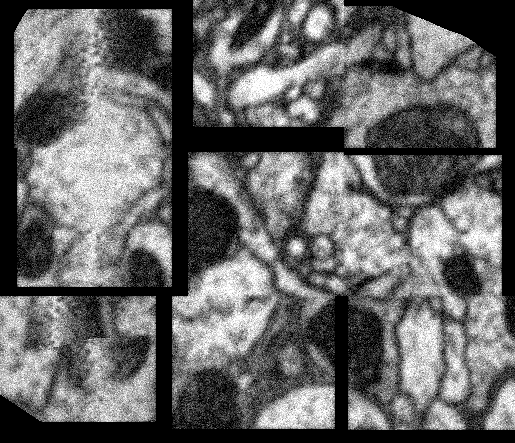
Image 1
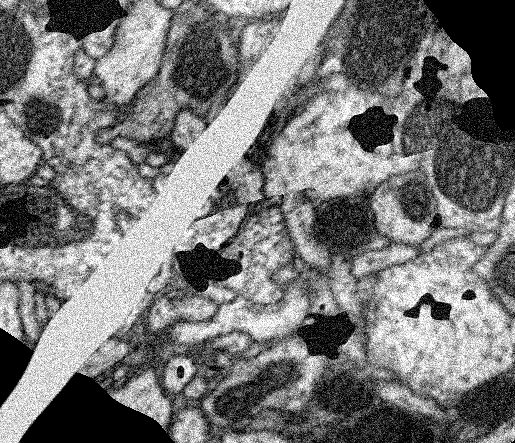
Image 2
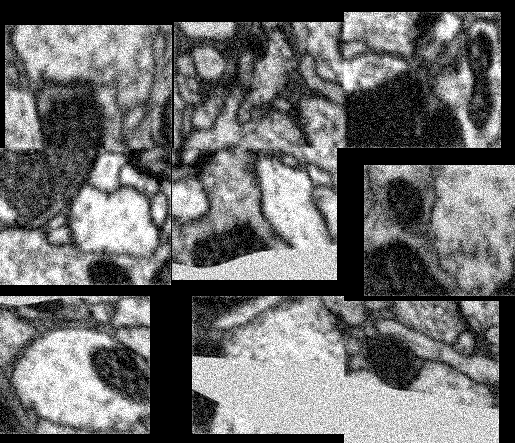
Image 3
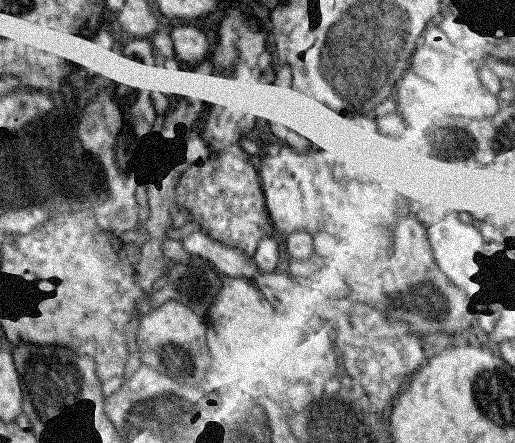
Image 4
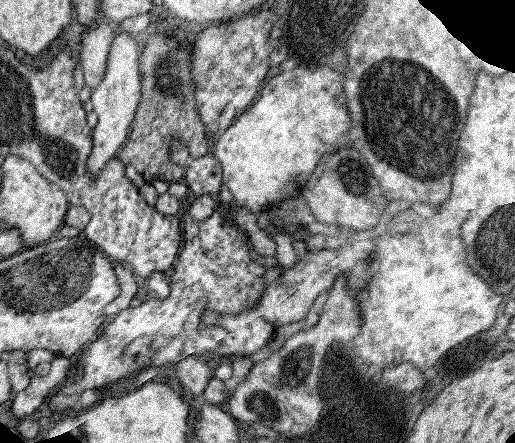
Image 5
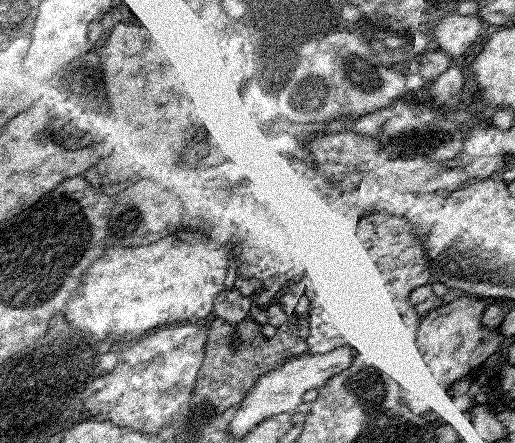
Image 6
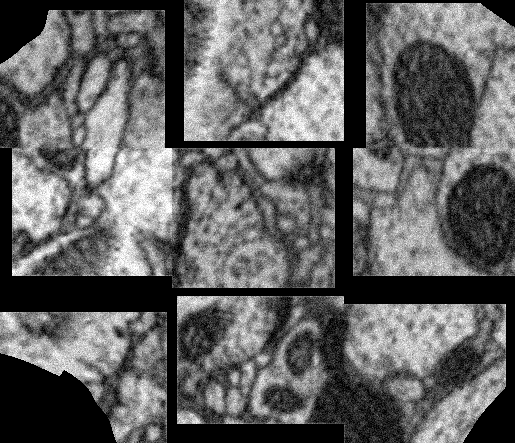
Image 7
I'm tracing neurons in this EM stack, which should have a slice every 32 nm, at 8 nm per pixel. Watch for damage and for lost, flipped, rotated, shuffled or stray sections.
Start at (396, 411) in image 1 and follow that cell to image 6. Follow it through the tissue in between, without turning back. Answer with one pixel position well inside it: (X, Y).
(222, 441)

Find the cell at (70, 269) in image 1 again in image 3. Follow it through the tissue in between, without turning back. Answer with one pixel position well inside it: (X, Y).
(133, 119)

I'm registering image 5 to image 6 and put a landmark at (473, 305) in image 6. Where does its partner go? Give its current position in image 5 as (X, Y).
(30, 240)

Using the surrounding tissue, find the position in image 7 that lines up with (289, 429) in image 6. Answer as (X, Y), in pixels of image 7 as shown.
(75, 98)

